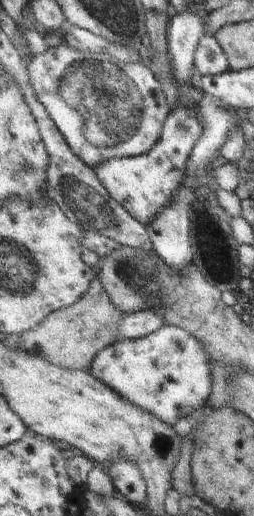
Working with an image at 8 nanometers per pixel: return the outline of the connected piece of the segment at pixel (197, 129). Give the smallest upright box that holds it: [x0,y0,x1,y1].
[96,106,204,226]

